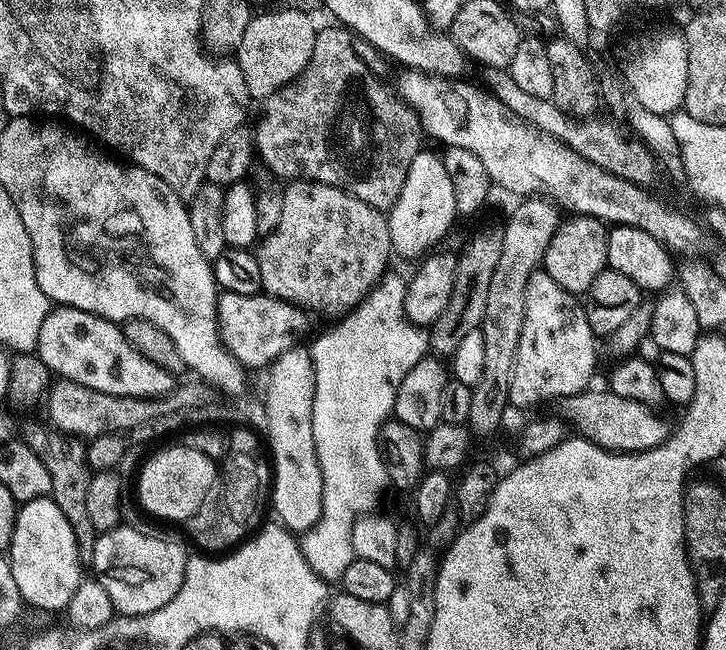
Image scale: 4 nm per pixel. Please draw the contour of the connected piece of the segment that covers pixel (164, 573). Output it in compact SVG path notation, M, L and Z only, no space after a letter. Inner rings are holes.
M117 526L97 535L90 568L96 571L93 572L95 579L110 594L112 607L119 615L149 616L178 594L190 552L176 540L124 527Z

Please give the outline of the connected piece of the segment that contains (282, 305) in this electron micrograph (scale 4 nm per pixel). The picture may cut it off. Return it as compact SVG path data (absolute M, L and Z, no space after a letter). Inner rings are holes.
M221 291L218 295L220 337L245 369L267 369L292 345L299 345L308 332L309 313L297 304L279 300L263 291L254 294L234 294Z

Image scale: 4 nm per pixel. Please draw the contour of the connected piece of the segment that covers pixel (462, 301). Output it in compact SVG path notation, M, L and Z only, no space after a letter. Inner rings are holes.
M480 236L470 241L464 250L457 255L454 287L446 309L429 325L429 349L440 358L450 358L458 348L458 343L466 334L475 331L484 320L487 292L493 278L494 267L498 264L499 245L490 239Z

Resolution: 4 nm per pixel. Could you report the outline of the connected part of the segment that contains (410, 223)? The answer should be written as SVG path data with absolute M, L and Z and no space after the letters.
M421 150L416 155L414 162L410 162L410 174L406 174L402 194L387 213L387 218L392 251L397 257L423 255L428 250L425 248L438 241L451 228L452 223L458 220L458 213L454 182L450 182L443 155L436 153L435 156L428 150Z

